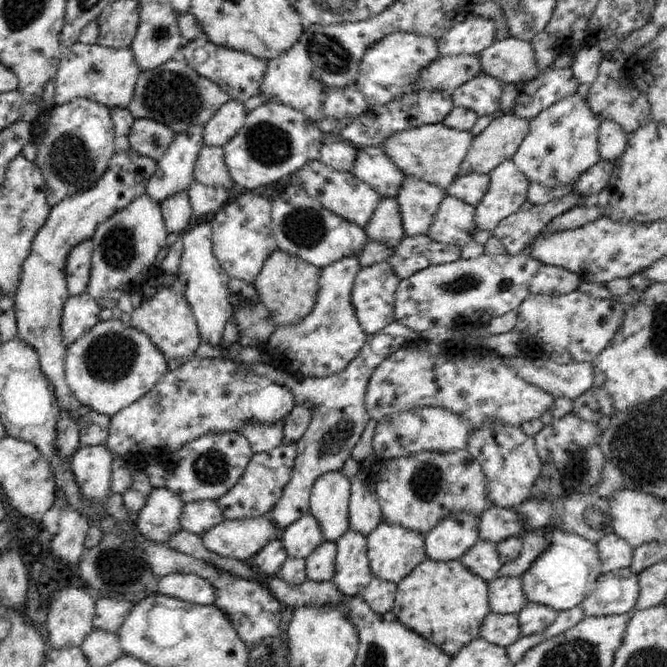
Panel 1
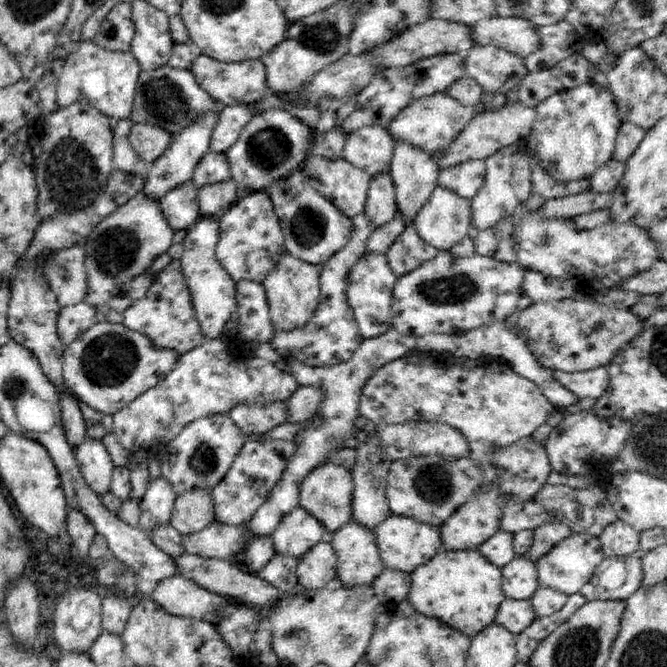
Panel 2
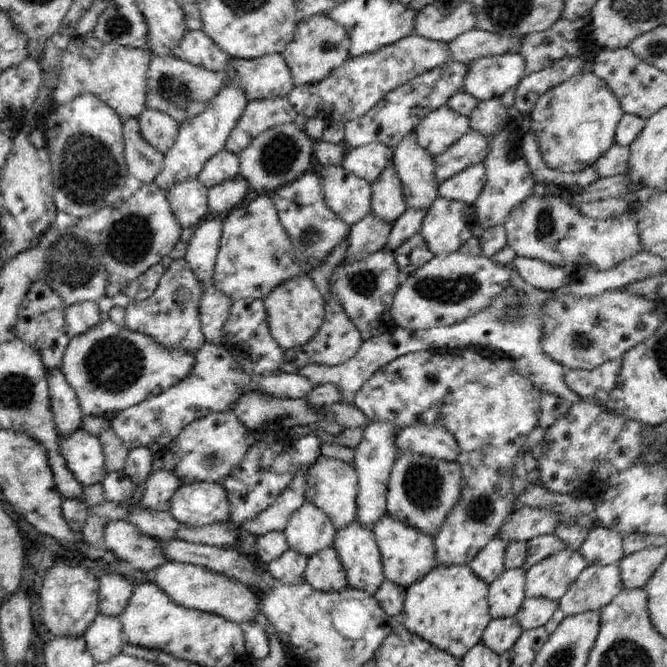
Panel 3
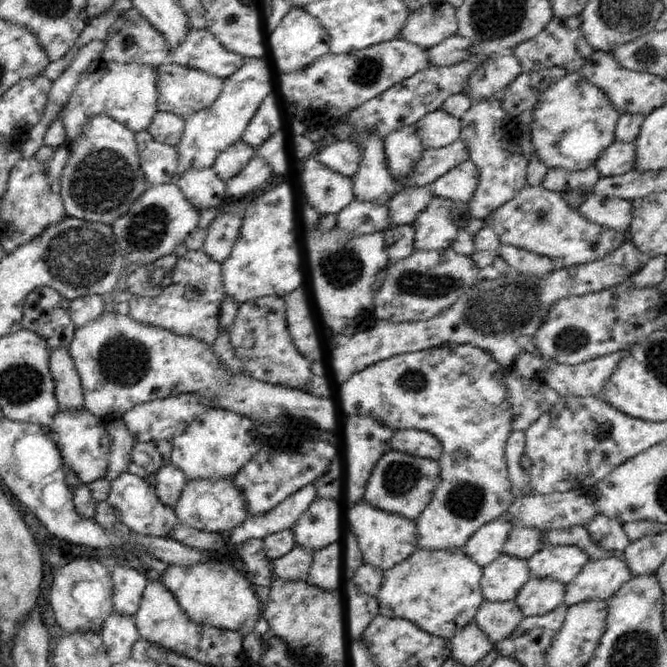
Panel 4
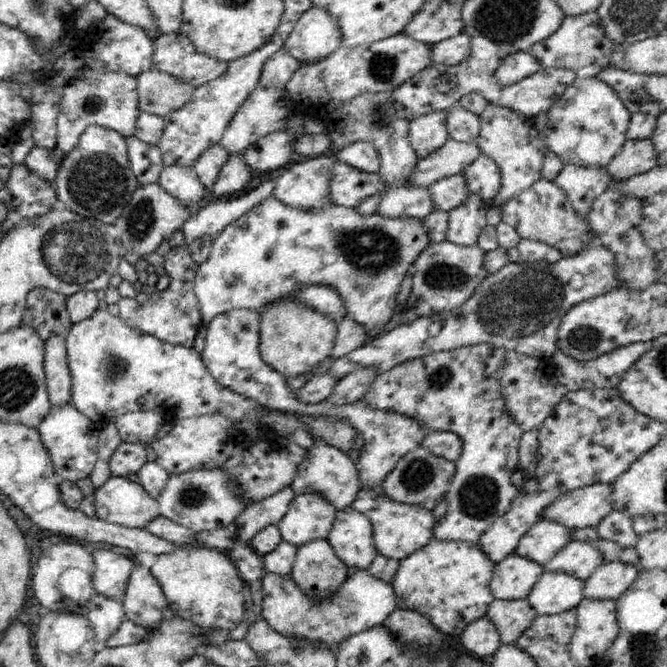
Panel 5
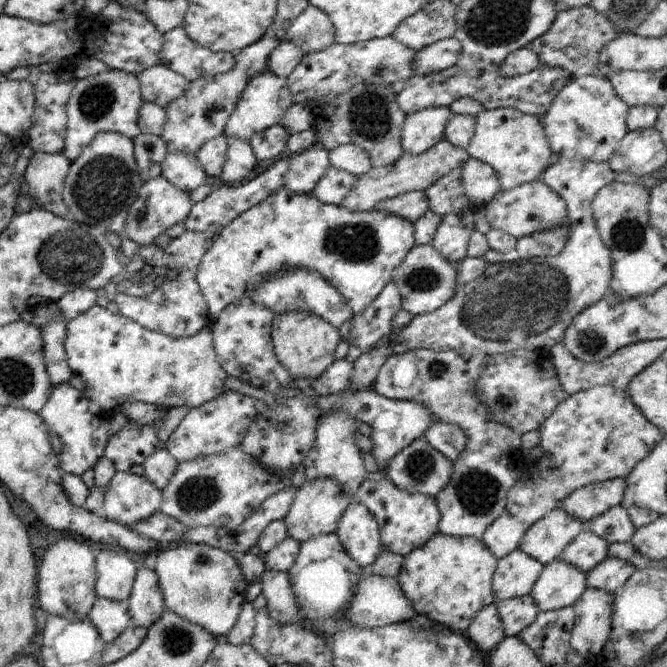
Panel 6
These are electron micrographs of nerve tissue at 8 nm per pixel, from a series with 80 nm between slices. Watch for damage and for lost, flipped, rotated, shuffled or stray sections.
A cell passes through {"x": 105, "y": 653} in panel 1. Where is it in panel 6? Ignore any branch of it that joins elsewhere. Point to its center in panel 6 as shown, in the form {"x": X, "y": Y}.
{"x": 109, "y": 619}

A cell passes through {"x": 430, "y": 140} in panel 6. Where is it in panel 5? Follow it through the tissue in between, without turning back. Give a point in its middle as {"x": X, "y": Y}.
{"x": 427, "y": 134}

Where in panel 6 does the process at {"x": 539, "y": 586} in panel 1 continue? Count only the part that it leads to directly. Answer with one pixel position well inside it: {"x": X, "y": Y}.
{"x": 586, "y": 550}

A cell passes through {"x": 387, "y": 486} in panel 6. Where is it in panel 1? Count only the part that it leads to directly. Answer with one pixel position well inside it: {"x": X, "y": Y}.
{"x": 390, "y": 553}

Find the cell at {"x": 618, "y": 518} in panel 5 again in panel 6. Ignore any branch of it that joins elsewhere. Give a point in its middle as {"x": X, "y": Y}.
{"x": 614, "y": 526}

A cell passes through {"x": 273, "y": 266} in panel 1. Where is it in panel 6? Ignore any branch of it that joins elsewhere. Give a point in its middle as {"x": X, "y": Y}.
{"x": 304, "y": 345}

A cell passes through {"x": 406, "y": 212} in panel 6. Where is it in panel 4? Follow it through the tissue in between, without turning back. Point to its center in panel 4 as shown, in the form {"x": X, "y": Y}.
{"x": 359, "y": 219}

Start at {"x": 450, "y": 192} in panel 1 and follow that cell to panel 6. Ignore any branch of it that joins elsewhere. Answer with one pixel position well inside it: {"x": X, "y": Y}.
{"x": 479, "y": 182}

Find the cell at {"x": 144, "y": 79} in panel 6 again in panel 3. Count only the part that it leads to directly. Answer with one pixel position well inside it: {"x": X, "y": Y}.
{"x": 176, "y": 88}

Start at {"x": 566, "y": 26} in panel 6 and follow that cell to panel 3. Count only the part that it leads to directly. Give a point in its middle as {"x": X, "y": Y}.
{"x": 569, "y": 39}

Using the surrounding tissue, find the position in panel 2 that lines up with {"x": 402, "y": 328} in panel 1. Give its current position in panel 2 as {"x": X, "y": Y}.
{"x": 396, "y": 335}

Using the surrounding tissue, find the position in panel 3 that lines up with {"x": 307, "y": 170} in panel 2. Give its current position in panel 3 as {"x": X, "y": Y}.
{"x": 312, "y": 181}

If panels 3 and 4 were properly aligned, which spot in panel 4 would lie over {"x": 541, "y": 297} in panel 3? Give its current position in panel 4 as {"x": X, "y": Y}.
{"x": 531, "y": 294}

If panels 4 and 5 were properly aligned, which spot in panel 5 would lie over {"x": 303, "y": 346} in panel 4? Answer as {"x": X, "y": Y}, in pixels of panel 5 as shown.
{"x": 273, "y": 357}

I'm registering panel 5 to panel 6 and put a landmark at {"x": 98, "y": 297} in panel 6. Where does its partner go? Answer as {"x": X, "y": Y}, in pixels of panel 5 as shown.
{"x": 100, "y": 296}

